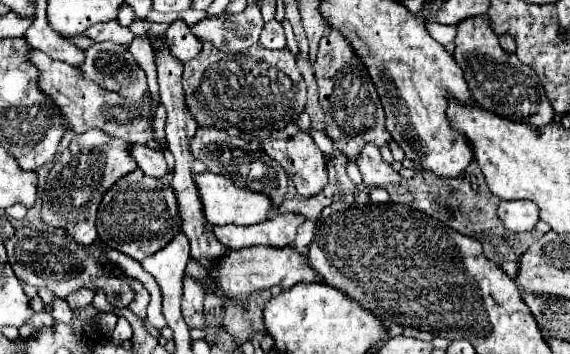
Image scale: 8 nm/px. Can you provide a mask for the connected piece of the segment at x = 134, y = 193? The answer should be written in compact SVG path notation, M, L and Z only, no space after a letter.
M138 169L124 175L108 193L104 193L100 201L100 209L96 215L98 239L136 261L142 261L156 251L164 249L180 229L180 209L176 201L176 193L172 185L162 185L160 179L148 177Z

